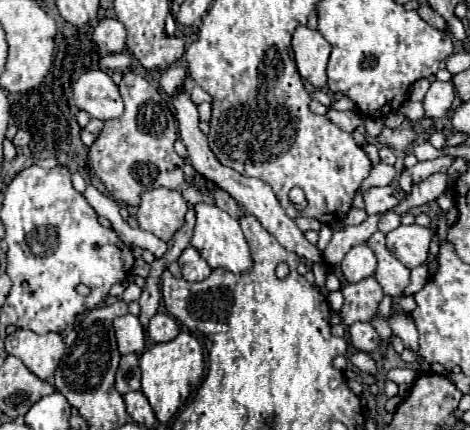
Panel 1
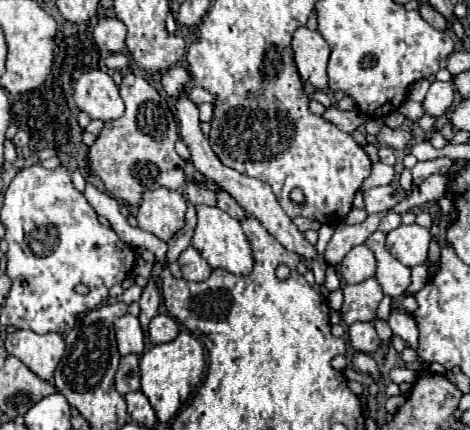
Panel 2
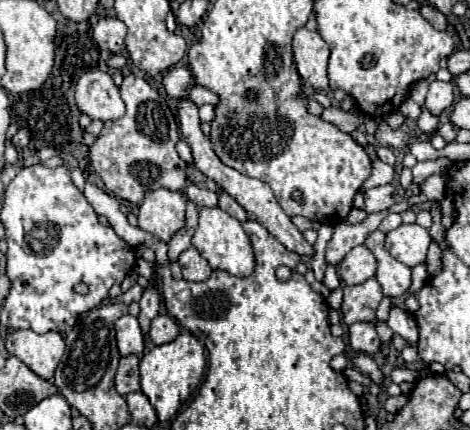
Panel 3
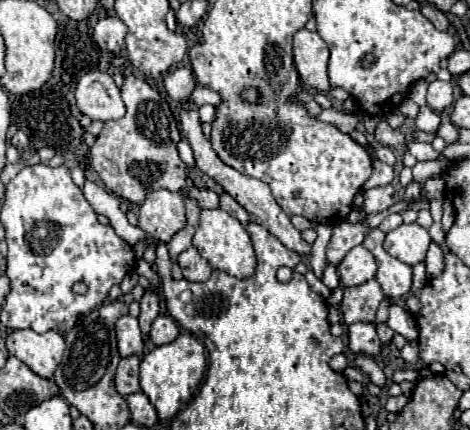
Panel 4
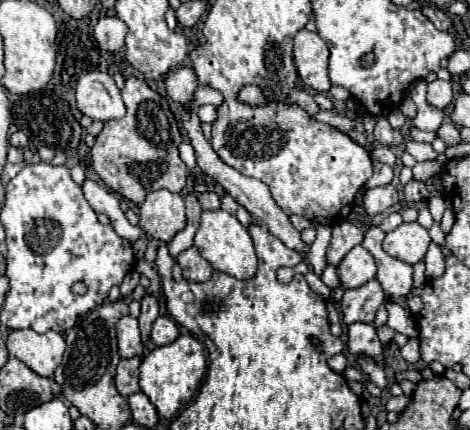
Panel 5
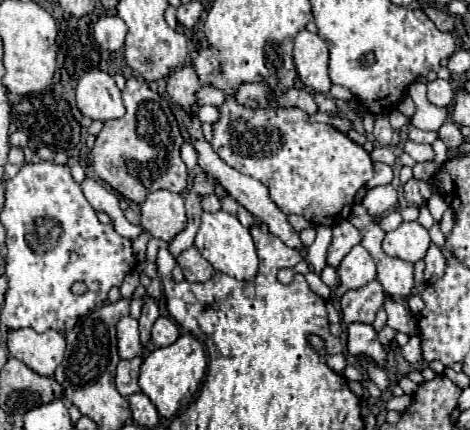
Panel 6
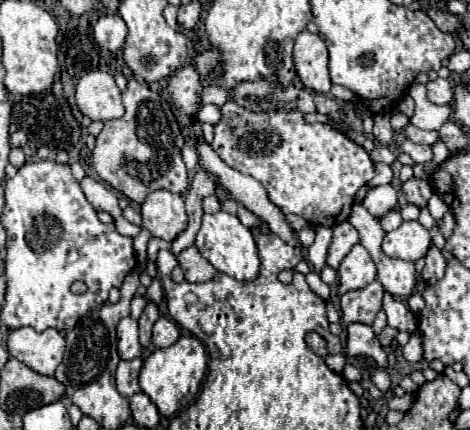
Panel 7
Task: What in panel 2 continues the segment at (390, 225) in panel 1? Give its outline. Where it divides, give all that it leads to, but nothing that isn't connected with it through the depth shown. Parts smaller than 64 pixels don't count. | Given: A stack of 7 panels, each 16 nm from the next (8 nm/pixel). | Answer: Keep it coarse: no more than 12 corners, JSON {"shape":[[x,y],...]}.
{"shape":[[388,212],[382,222],[380,230],[388,234],[390,230],[402,224],[400,214]]}

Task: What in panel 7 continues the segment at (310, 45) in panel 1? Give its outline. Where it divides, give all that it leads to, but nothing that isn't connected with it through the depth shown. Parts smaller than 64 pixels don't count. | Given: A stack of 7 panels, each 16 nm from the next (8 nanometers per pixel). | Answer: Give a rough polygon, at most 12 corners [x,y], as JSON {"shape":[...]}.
{"shape":[[298,34],[294,66],[306,88],[330,92],[328,48],[318,34]]}

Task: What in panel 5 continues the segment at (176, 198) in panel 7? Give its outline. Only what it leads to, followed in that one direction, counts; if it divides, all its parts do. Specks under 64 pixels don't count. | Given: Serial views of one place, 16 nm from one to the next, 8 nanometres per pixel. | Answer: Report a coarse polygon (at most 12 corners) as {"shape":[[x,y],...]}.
{"shape":[[156,190],[140,228],[170,242],[186,226],[184,196]]}

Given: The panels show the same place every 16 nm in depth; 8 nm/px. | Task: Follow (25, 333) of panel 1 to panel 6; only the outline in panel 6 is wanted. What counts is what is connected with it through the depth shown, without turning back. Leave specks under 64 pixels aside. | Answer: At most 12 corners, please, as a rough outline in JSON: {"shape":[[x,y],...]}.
{"shape":[[32,328],[8,334],[10,356],[42,376],[62,362],[64,336]]}

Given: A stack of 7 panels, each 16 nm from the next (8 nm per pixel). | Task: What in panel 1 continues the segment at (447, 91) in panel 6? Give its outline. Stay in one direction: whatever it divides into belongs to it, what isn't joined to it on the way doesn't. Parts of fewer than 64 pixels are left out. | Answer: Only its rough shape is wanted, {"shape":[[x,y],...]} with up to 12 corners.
{"shape":[[432,82],[426,116],[440,120],[454,102],[452,82]]}

